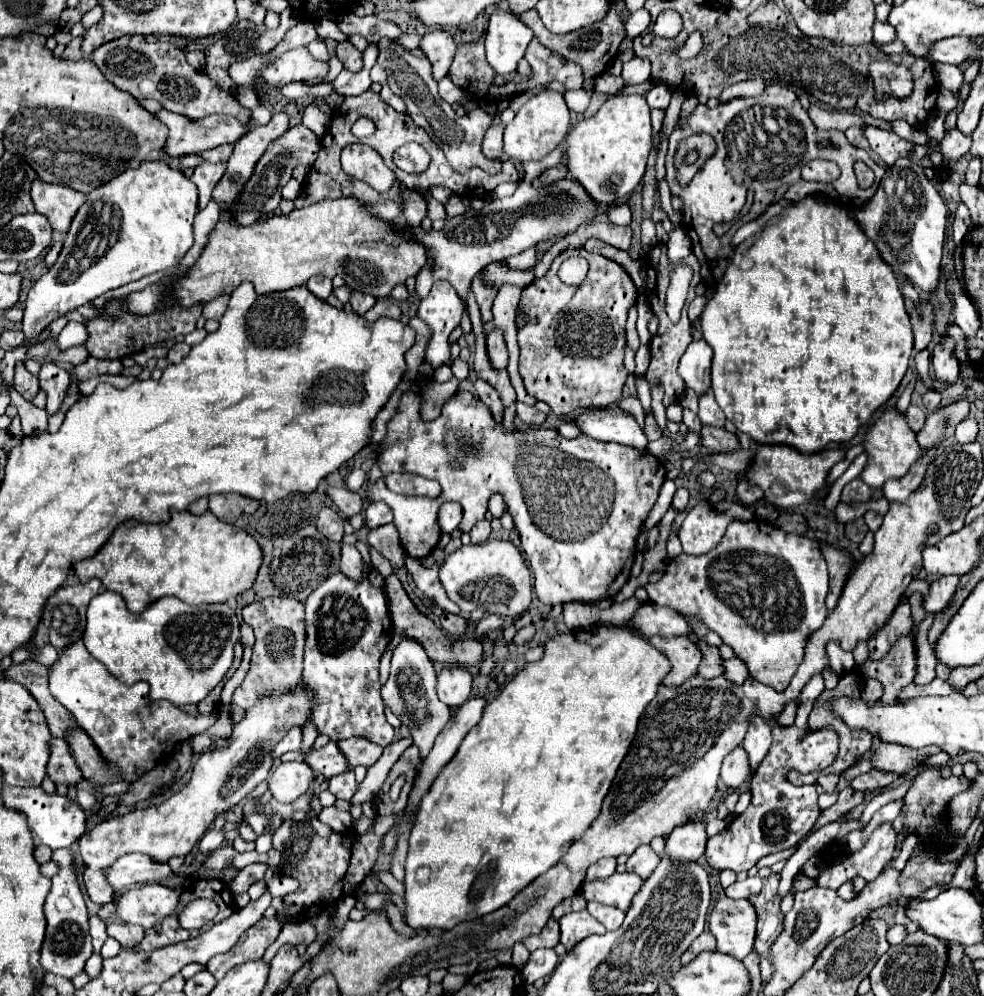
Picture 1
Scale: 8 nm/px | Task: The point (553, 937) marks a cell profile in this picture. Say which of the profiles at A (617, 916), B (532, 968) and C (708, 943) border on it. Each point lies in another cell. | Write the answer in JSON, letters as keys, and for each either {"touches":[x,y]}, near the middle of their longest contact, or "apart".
{"A":"apart","B":{"touches":[542,948]},"C":"apart"}

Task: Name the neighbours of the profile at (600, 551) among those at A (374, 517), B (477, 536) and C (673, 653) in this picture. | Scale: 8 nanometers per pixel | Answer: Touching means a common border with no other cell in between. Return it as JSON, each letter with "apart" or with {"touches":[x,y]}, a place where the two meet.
{"A":{"touches":[385,503]},"B":{"touches":[475,524]},"C":"apart"}

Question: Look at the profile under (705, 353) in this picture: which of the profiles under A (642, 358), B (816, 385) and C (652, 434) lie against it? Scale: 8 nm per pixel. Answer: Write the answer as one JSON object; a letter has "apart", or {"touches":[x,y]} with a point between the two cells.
{"A":"apart","B":{"touches":[711,359]},"C":"apart"}

